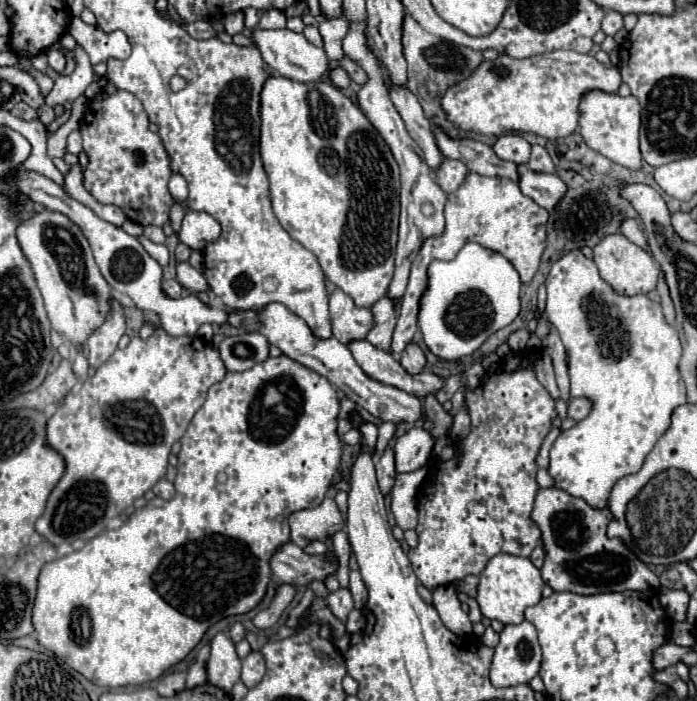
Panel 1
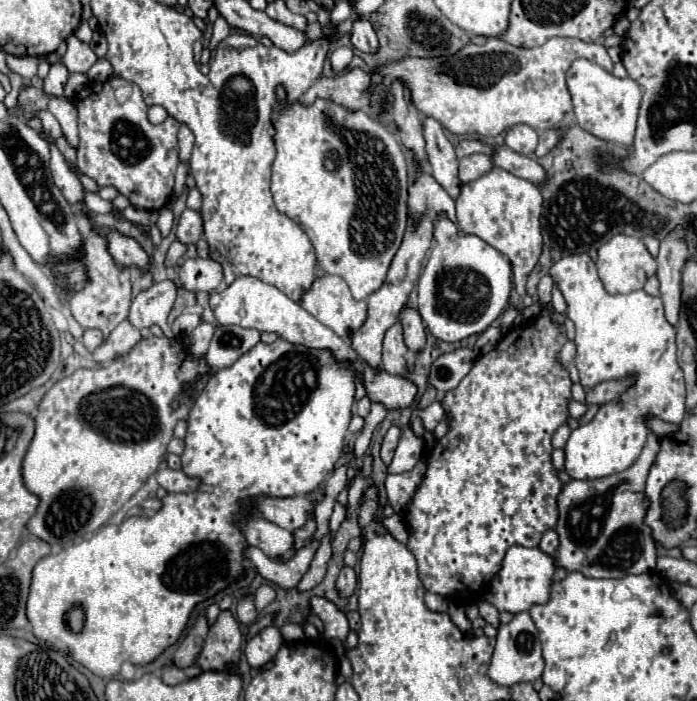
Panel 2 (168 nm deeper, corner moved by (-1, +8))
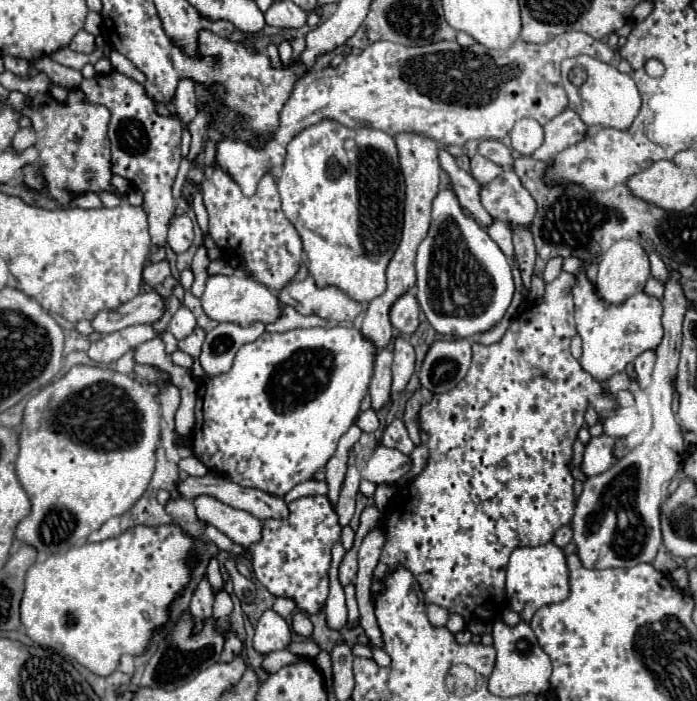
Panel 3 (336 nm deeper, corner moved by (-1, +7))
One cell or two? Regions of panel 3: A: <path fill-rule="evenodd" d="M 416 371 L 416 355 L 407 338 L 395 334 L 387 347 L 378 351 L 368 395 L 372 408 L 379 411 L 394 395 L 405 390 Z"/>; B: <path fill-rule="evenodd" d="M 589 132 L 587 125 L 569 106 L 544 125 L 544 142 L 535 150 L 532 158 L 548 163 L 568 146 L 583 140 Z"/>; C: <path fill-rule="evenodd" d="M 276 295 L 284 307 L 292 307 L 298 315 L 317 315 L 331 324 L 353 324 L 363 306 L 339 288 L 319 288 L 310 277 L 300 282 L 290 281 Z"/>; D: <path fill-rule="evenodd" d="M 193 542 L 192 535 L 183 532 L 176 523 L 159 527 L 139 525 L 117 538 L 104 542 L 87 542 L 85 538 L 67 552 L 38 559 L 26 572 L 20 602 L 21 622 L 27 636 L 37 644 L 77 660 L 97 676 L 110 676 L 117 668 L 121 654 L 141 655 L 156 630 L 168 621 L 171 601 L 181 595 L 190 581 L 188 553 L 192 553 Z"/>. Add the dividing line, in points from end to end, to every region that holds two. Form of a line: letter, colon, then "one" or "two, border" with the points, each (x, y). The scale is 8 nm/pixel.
A: two, border (398, 335), (392, 343), (390, 392), (393, 395)
B: one
C: one
D: one

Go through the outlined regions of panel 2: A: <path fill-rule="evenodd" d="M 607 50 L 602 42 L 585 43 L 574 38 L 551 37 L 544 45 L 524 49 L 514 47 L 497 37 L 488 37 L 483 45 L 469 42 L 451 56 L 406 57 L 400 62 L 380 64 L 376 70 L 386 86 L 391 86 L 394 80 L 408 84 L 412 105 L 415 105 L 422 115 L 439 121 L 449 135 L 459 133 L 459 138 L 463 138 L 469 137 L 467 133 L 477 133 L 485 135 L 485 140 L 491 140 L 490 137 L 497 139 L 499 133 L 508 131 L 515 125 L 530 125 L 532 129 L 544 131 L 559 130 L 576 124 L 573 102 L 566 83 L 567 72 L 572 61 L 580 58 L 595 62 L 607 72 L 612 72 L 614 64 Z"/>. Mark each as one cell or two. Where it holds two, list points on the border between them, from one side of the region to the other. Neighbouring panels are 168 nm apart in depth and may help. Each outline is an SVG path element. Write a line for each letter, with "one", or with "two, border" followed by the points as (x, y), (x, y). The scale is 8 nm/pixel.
A: one

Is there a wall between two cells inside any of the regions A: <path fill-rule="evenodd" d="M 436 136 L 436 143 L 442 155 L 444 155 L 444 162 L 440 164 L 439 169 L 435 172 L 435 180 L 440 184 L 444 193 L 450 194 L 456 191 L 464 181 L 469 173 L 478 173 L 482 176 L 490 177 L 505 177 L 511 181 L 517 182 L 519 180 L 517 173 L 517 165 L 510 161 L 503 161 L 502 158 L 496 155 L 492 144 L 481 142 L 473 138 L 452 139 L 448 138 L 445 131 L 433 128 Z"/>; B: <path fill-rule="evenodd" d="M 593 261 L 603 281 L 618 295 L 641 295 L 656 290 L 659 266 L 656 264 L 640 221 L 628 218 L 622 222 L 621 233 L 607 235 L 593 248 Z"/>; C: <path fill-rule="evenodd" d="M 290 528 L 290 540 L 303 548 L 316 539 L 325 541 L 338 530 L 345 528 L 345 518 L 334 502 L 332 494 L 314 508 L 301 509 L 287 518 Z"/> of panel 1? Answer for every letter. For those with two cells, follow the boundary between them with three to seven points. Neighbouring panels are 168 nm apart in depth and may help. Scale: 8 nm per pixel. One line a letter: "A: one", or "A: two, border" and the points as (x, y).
A: two, border (444, 158), (460, 160), (471, 171)
B: two, border (620, 233), (635, 243), (650, 254)
C: one

